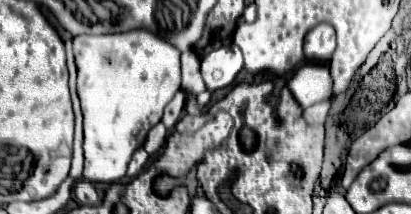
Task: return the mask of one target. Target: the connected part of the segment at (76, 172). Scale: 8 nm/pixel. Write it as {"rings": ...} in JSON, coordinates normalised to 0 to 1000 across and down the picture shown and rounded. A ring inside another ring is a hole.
{"rings":[[[185,537],[185,621],[180,621],[180,743],[175,743],[175,790],[170,790],[170,827],[180,846],[200,836],[200,556],[195,537]]]}

